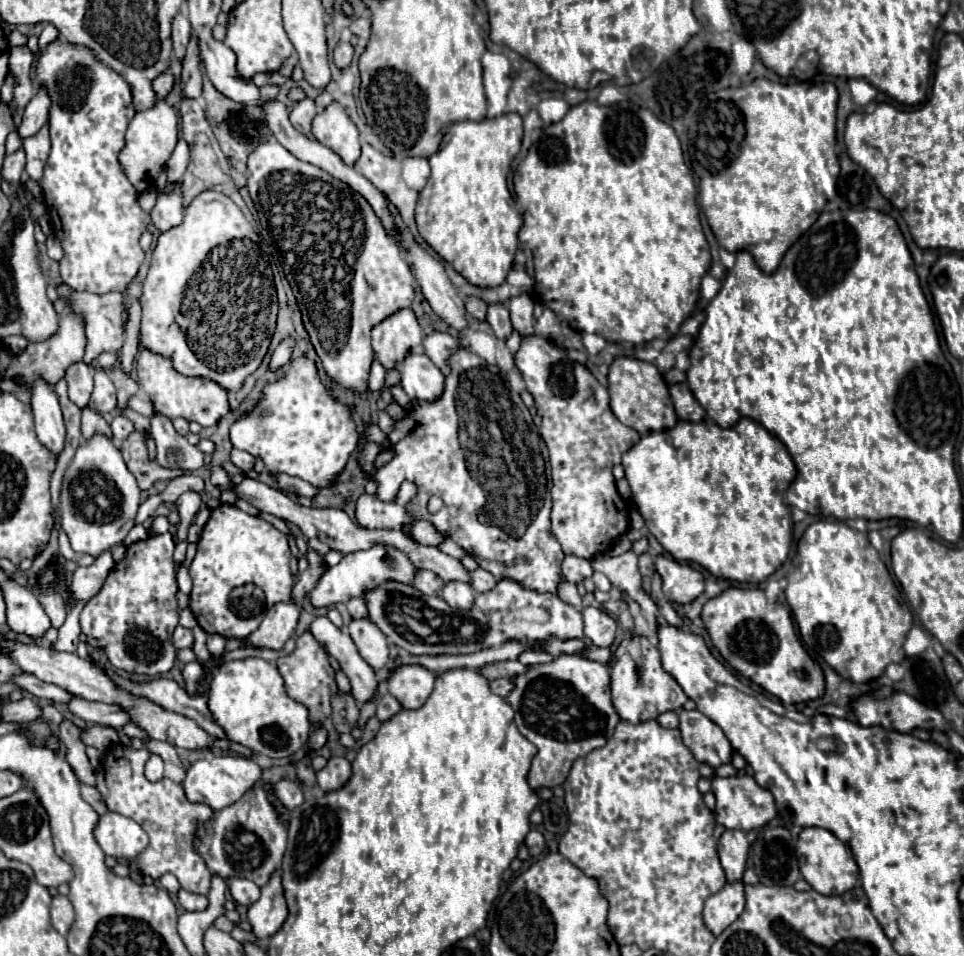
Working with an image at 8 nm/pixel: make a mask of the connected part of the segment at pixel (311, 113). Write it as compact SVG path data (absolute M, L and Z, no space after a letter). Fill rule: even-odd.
M304 98L300 102L294 102L292 110L290 110L290 122L302 132L306 134L308 138L312 138L312 132L310 132L310 124L312 124L312 118L316 116L316 102L312 98Z

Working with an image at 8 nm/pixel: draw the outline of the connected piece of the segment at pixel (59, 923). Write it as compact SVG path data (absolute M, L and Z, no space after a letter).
M54 896L52 904L50 904L50 916L52 916L52 926L66 936L72 922L74 922L74 908L70 904L70 900L66 896Z

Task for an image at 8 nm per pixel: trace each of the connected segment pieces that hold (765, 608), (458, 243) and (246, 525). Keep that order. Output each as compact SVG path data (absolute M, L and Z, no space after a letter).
M728 588L716 598L708 600L702 610L704 626L714 642L714 646L720 650L722 658L744 678L750 678L754 684L762 686L766 692L774 694L782 700L782 704L800 704L818 700L826 692L826 680L820 664L808 656L808 652L802 648L800 638L796 636L794 622L790 612L780 602L768 602L764 592L760 588Z
M508 112L478 122L452 124L438 152L430 156L432 172L416 206L418 232L476 286L498 286L514 262L522 218L508 192L506 178L512 158L520 152L520 142L522 116Z
M230 504L214 508L190 564L190 610L198 624L206 632L220 634L224 638L250 636L258 628L264 610L270 610L276 602L290 598L294 578L288 568L288 560L288 538L270 522L258 516L248 516Z

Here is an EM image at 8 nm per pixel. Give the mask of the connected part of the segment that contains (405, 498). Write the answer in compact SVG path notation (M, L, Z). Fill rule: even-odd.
M404 482L396 496L396 502L380 502L376 496L362 494L356 502L356 520L364 528L400 528L408 532L412 520L408 518L406 504L414 498L416 486Z

